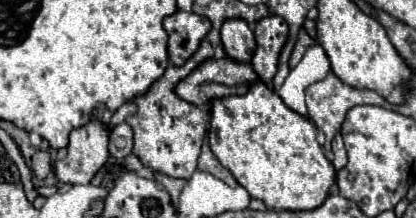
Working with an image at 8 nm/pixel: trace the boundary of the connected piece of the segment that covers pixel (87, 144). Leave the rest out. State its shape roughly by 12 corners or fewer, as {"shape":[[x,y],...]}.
{"shape":[[90,120],[70,132],[54,164],[66,184],[90,184],[108,162],[110,126]]}

